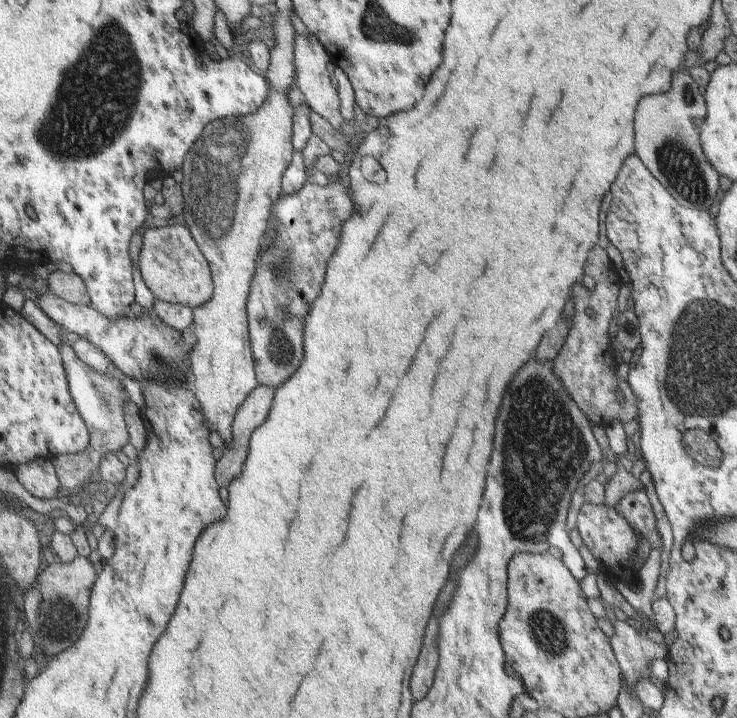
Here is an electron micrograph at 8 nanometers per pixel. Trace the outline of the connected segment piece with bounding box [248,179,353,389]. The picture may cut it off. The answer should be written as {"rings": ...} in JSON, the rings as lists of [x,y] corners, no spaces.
{"rings":[[[311,179],[294,194],[283,196],[272,208],[277,237],[269,249],[260,255],[256,276],[248,298],[248,319],[252,353],[256,361],[259,385],[281,388],[295,372],[301,360],[301,320],[307,306],[317,298],[323,280],[325,258],[331,256],[339,224],[349,218],[353,204],[347,190],[338,183],[318,186]]]}

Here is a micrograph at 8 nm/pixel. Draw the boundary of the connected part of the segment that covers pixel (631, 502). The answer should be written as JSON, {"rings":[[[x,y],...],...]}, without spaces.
{"rings":[[[643,488],[623,494],[616,503],[616,510],[624,517],[625,522],[636,533],[638,541],[645,540],[653,552],[659,552],[660,567],[653,590],[654,597],[663,596],[665,579],[669,570],[669,554],[673,538],[670,524],[661,506],[653,506],[653,496]]]}

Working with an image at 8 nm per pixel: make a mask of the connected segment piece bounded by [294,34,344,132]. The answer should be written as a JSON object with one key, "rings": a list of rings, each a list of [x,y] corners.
{"rings":[[[296,34],[296,38],[294,39],[294,52],[295,67],[297,68],[295,84],[303,93],[303,96],[305,96],[308,108],[314,113],[317,113],[325,122],[328,122],[336,131],[340,132],[340,127],[344,120],[339,115],[339,99],[337,99],[336,88],[333,88],[331,85],[331,80],[329,80],[327,70],[325,69],[328,56],[322,44],[311,34],[307,39]]]}

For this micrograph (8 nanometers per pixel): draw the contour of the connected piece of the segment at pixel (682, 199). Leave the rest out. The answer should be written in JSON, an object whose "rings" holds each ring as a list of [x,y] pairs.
{"rings":[[[689,87],[684,88],[683,92],[671,92],[669,88],[669,92],[661,98],[645,96],[645,100],[641,100],[641,108],[637,108],[637,152],[635,154],[679,206],[708,212],[711,204],[719,198],[720,191],[718,174],[706,163],[705,155],[699,144],[699,127],[705,116],[706,108],[703,106],[703,98],[699,102],[695,102],[695,98],[697,94],[695,92],[691,94]]]}

